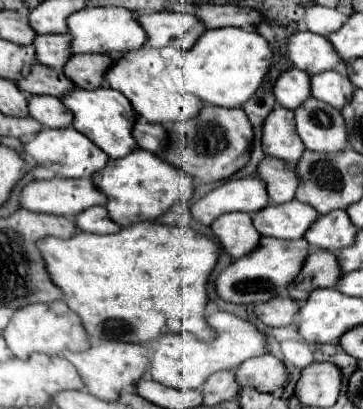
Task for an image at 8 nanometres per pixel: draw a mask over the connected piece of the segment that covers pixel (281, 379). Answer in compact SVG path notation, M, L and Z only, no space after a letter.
M269 353L247 359L239 367L235 367L233 373L241 387L253 387L263 393L275 393L289 381L287 367Z

